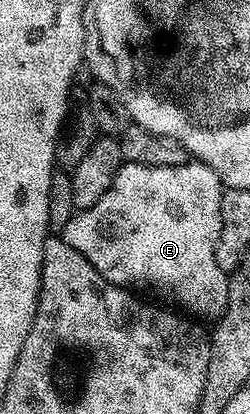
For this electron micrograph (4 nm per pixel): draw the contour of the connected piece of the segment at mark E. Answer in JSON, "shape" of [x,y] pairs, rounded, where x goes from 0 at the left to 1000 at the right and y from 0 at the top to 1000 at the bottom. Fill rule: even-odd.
{"shape":[[[796,389],[692,403],[500,394],[472,428],[456,428],[456,447],[424,457],[424,476],[408,476],[392,495],[292,519],[248,572],[312,601],[312,611],[328,611],[328,621],[344,621],[424,679],[544,708],[596,703],[628,713],[608,715],[628,725],[708,732],[688,737],[788,773],[860,775],[892,761],[912,734],[916,657],[872,650],[864,628],[864,594],[888,563],[896,464],[872,418]]]}

